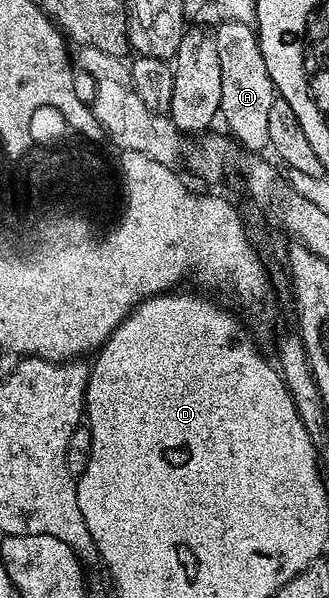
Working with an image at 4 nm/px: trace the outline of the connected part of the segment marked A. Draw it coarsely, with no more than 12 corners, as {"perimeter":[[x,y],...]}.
{"perimeter":[[253,24],[215,28],[220,119],[250,153],[269,148],[275,99]]}

